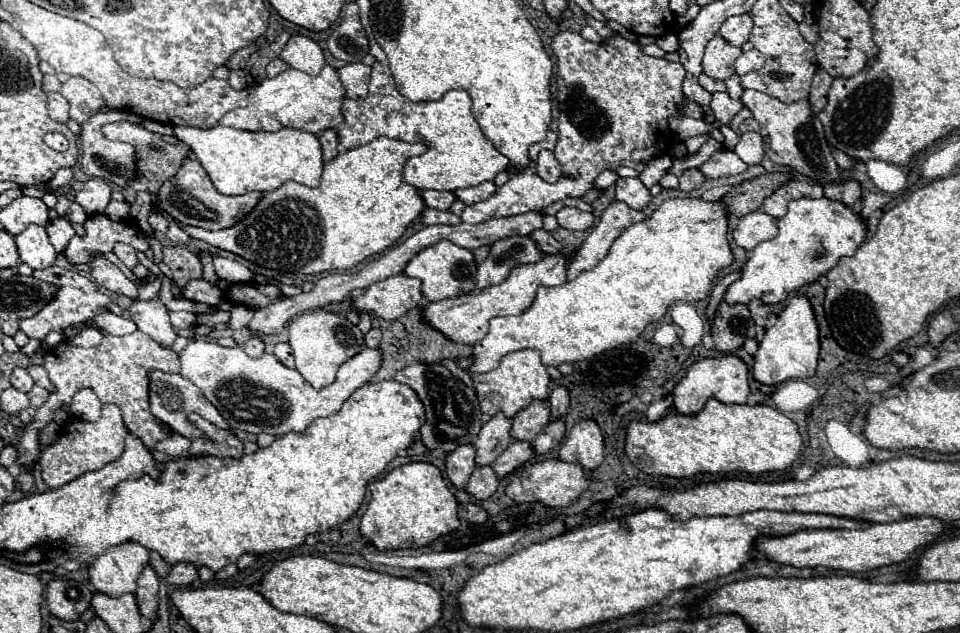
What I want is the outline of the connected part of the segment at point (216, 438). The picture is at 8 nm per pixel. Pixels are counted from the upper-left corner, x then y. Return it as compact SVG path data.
M191 414L189 420L207 436L207 438L193 440L189 450L191 456L233 456L233 458L243 456L243 442L237 436L233 436L229 430L215 428L211 422L203 420L199 414Z

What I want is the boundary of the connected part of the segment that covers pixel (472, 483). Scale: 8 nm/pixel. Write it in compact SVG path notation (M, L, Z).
M483 466L483 468L475 468L475 472L469 478L469 484L465 486L465 492L475 496L477 500L487 500L489 496L495 494L499 486L499 480L493 472L491 466Z

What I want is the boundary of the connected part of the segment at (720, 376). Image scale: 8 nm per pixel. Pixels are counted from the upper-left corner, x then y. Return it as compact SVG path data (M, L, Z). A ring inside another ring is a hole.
M719 356L719 358L703 358L689 366L685 378L675 386L673 390L673 402L675 410L685 416L697 414L709 398L717 398L725 404L745 404L749 396L749 370L745 362L737 356Z

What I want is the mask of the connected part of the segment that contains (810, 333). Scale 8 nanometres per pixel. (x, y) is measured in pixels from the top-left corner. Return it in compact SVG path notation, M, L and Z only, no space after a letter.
M793 296L777 322L765 330L753 362L753 378L761 384L779 384L789 378L809 378L815 374L819 356L819 330L813 308L805 296Z

